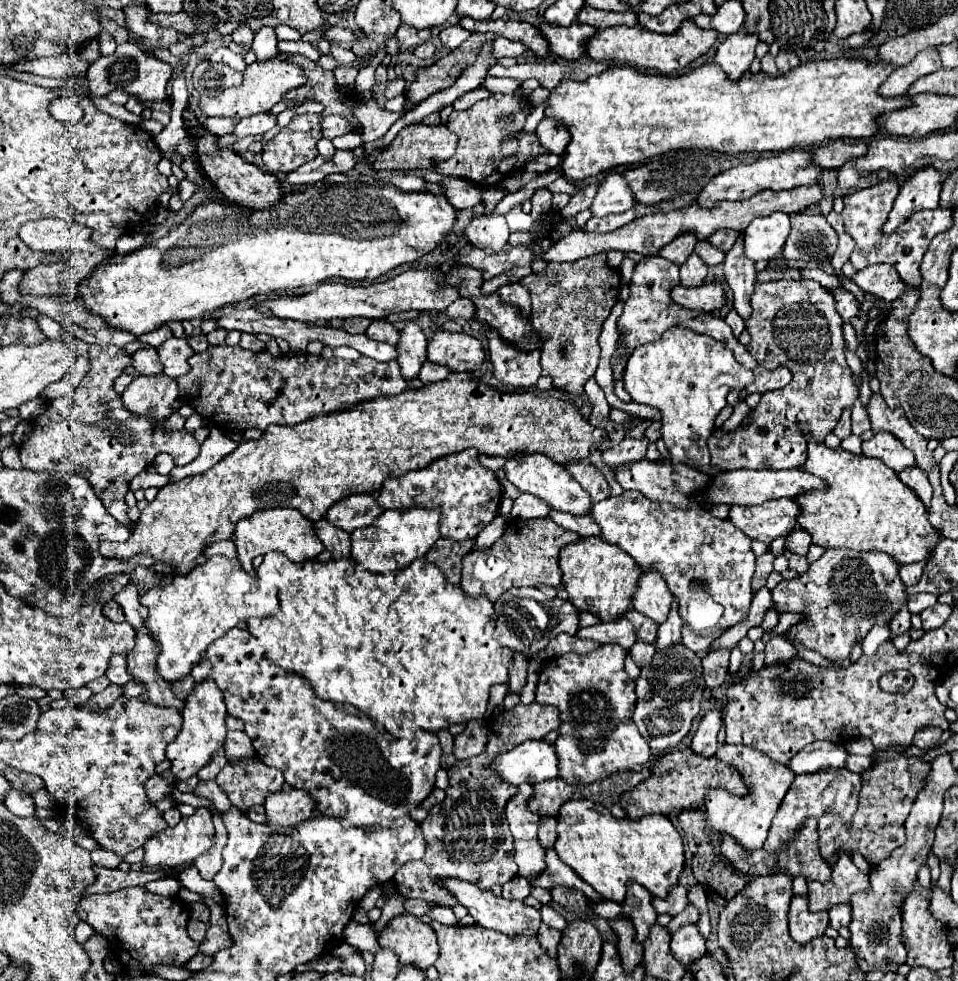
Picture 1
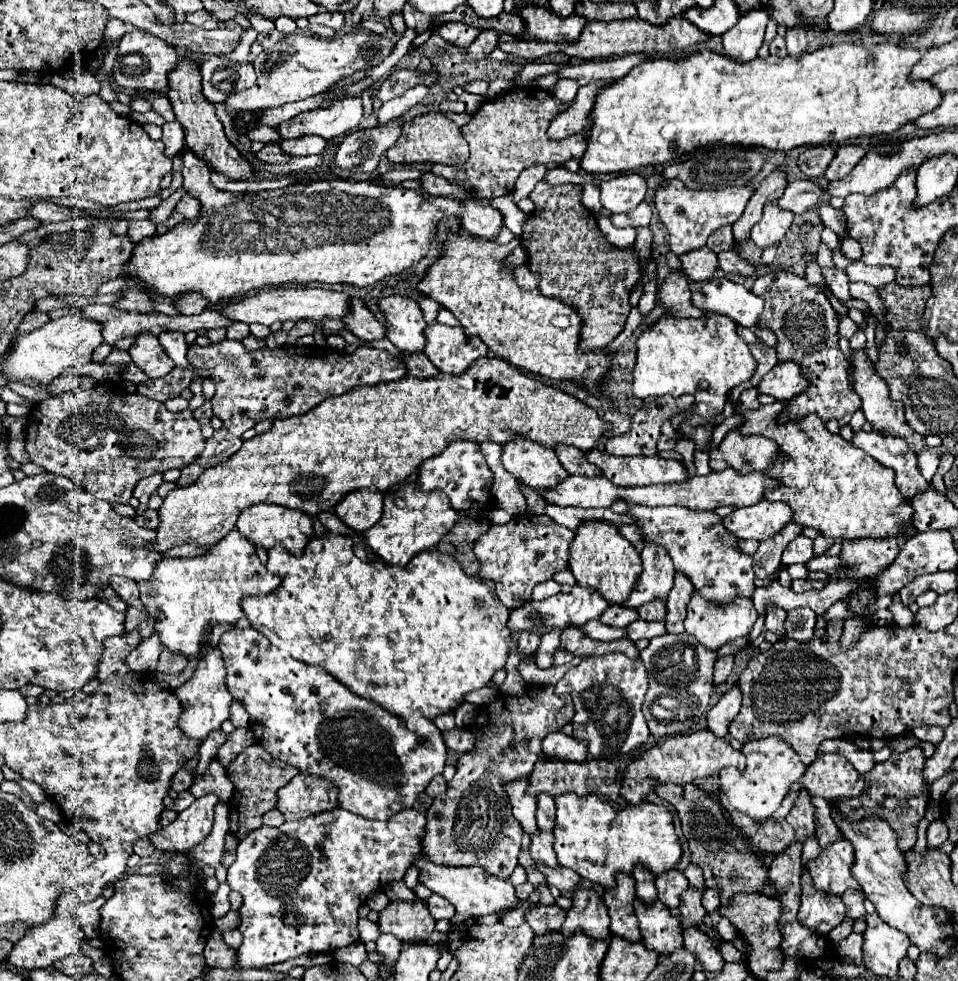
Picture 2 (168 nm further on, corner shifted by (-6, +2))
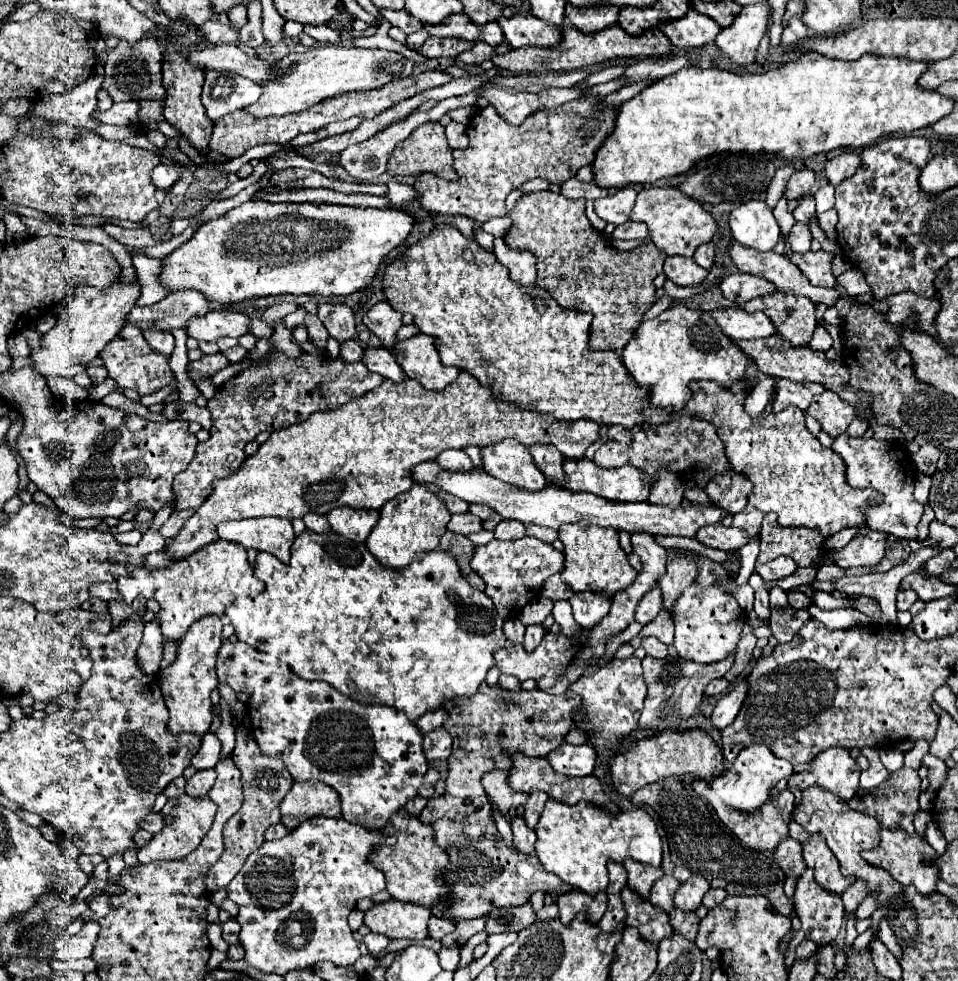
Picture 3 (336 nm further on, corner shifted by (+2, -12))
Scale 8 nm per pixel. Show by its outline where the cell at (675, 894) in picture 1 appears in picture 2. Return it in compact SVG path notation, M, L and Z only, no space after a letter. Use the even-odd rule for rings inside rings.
M670 869L668 873L656 877L656 889L658 889L658 899L668 909L676 909L680 905L680 893L688 889L688 879L684 877L682 871Z

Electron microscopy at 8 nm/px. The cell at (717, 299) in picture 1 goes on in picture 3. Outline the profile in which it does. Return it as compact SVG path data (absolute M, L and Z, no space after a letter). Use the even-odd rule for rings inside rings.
M728 307L728 309L714 309L710 315L722 327L724 335L730 337L734 343L742 339L760 339L774 335L774 327L762 311L746 313L742 307Z

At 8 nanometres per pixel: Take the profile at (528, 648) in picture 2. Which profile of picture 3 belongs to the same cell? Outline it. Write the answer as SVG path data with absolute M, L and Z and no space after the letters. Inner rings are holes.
M530 625L530 627L526 627L524 649L526 649L528 653L532 653L532 651L540 645L542 637L544 637L544 627L542 627L542 625Z

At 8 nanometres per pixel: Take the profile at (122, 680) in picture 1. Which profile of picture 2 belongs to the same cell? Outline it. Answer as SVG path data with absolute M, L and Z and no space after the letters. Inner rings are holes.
M152 633L152 637L148 637L148 641L142 641L128 655L128 667L132 671L136 671L136 673L140 673L140 671L154 671L160 653L162 653L160 637L156 637L156 633Z

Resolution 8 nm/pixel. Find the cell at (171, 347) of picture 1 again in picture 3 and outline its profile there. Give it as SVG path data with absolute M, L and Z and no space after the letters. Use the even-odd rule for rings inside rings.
M144 331L144 337L146 337L146 341L150 343L150 347L156 353L166 355L166 357L172 355L172 351L174 351L174 337L172 337L172 333L166 333L166 331Z

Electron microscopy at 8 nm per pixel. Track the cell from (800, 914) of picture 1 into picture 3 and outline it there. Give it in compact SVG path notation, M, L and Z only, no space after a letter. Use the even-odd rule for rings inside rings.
M804 871L796 883L794 909L800 917L806 939L816 945L828 945L836 939L844 923L844 905L840 895L828 895L816 887L812 871Z

